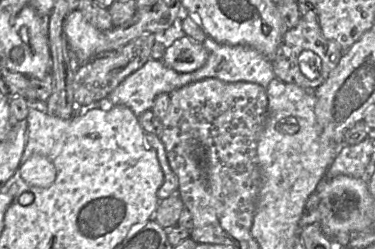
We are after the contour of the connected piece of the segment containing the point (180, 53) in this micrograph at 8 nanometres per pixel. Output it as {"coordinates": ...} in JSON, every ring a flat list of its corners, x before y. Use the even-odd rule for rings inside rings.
{"coordinates":[[183,36,166,47,162,61,177,72,189,73,201,68,207,58,208,52,202,43]]}

